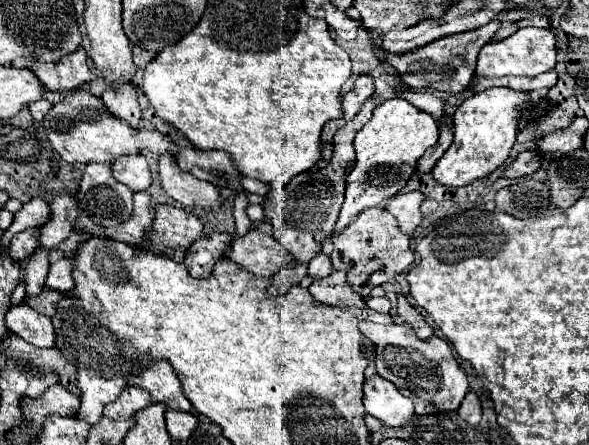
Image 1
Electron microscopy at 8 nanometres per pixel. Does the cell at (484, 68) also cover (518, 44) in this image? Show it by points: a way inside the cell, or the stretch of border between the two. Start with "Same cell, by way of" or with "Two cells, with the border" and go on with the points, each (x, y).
Same cell, by way of (515, 62)

